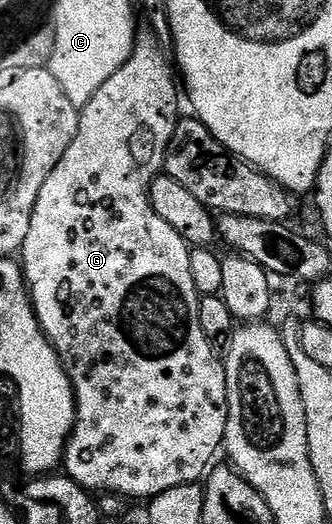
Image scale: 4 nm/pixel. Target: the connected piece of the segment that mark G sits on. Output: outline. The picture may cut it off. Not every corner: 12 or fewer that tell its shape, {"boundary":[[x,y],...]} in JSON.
{"boundary":[[154,33],[80,109],[20,267],[64,472],[143,502],[223,447],[191,245],[152,210]]}

